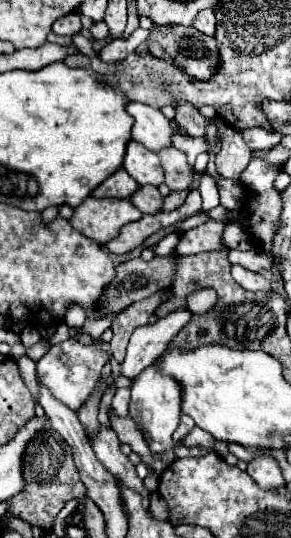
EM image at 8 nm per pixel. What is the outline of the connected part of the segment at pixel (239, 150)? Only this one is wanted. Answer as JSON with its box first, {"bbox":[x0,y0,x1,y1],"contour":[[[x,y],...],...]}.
{"bbox":[214,120,252,180],"contour":[[[222,120],[218,122],[218,132],[220,132],[220,138],[222,138],[222,148],[220,148],[220,152],[216,154],[216,160],[214,160],[216,172],[222,178],[238,180],[238,174],[242,174],[242,170],[250,162],[252,150],[242,140],[242,132],[230,128]]]}

